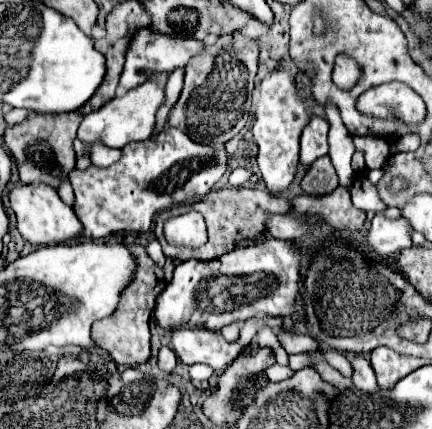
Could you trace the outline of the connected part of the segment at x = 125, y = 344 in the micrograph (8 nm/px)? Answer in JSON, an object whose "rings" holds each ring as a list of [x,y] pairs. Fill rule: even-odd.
{"rings":[[[140,244],[130,246],[134,258],[136,258],[136,276],[132,284],[124,290],[120,304],[116,312],[104,320],[98,320],[92,324],[92,340],[96,346],[100,346],[104,352],[110,354],[110,358],[116,364],[142,364],[150,358],[150,314],[156,308],[156,298],[166,288],[164,272],[158,268],[152,258],[146,254],[146,250]]]}

